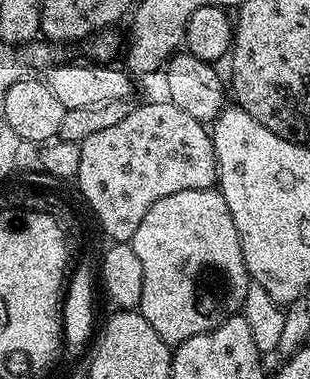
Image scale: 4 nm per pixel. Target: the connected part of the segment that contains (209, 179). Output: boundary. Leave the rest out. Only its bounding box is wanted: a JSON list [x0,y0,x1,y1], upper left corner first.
[75,100,218,243]

